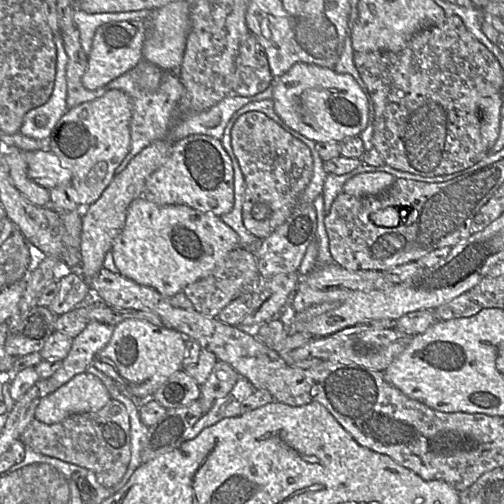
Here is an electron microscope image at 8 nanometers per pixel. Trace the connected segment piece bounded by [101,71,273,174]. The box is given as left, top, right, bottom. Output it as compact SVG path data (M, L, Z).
M166 71L161 79L158 89L154 92L145 92L139 89L132 80L129 72L101 87L101 89L121 90L132 100L130 149L125 159L116 168L115 174L122 172L134 156L155 141L169 140L172 143L176 143L179 140L194 134L207 135L220 140L229 120L236 111L250 102L271 99L273 92L271 84L266 90L254 96L242 97L231 94L205 111L181 113L180 106L183 99L184 87L176 75L176 72Z

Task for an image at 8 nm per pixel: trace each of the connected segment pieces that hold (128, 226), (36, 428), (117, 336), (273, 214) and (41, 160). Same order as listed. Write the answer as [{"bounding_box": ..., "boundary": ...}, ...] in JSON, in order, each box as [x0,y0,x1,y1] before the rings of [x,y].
[{"bounding_box":[111,197,240,297],"boundary":[[[139,197],[127,209],[125,225],[114,240],[111,254],[119,274],[140,285],[152,287],[166,297],[172,297],[207,276],[229,252],[238,247],[240,247],[238,235],[219,216],[186,205],[158,206]]]},{"bounding_box":[20,399,131,488],"boundary":[[[113,399],[96,412],[73,414],[61,422],[52,425],[47,425],[34,418],[22,433],[20,440],[24,445],[29,445],[37,453],[94,472],[98,483],[105,488],[113,487],[120,482],[127,471],[131,459],[129,415],[125,406],[121,402]]]},{"bounding_box":[91,319,186,400],"boundary":[[[137,319],[124,320],[114,327],[110,341],[95,355],[91,366],[111,378],[119,388],[148,400],[172,374],[183,369],[186,341],[186,337],[173,329]]]},{"bounding_box":[231,111,312,240],"boundary":[[[258,111],[242,114],[236,120],[231,129],[231,147],[246,184],[242,203],[243,224],[248,232],[263,240],[282,225],[299,204],[299,197],[312,176],[311,151],[302,141]]]},{"bounding_box":[24,150,72,190],"boundary":[[[49,150],[27,151],[24,158],[29,178],[39,186],[51,190],[71,184],[72,172]]]}]

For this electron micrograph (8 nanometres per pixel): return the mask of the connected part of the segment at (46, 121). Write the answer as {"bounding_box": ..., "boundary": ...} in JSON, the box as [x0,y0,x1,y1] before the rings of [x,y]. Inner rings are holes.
{"bounding_box":[20,35,68,141],"boundary":[[[60,35],[54,36],[57,51],[56,76],[49,100],[27,112],[23,118],[20,134],[37,141],[47,141],[57,122],[68,110],[66,65],[68,57]]]}

